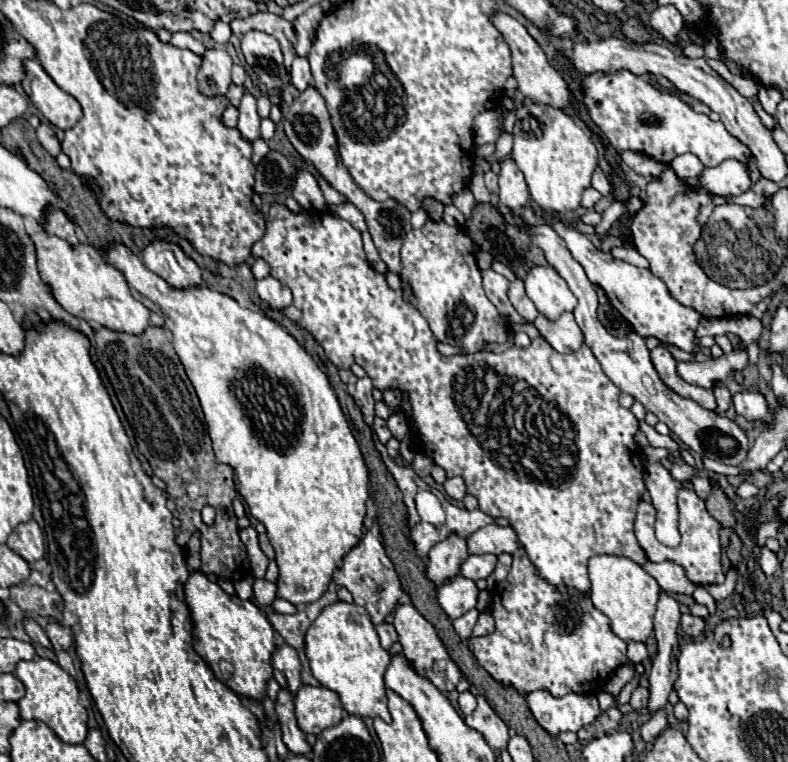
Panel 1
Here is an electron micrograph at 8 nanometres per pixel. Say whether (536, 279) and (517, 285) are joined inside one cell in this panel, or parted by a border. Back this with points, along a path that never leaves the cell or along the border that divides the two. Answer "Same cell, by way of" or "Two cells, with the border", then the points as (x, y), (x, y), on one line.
Two cells, with the border (524, 280), (526, 294), (529, 296), (529, 299), (531, 299), (531, 301), (535, 304), (536, 310), (539, 311), (540, 314)

